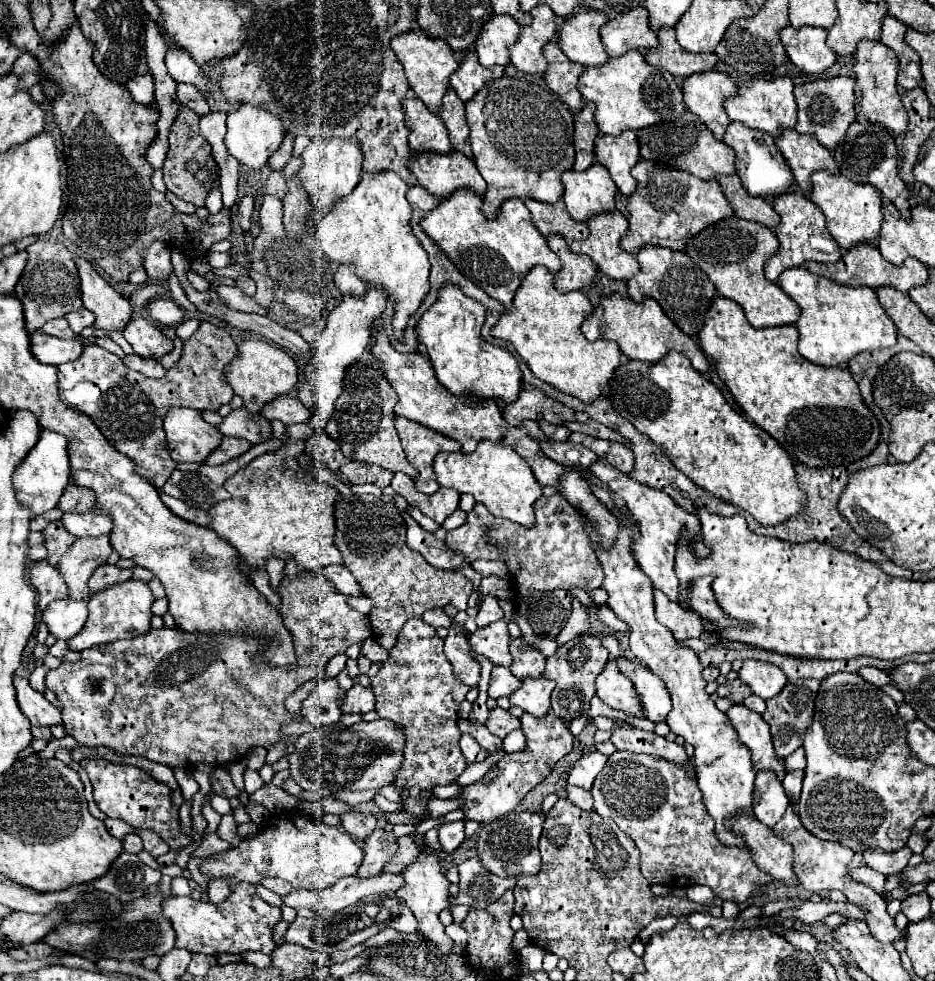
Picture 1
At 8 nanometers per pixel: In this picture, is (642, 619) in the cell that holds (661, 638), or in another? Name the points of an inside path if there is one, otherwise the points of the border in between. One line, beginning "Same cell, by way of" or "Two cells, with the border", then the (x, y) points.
Same cell, by way of (656, 626)

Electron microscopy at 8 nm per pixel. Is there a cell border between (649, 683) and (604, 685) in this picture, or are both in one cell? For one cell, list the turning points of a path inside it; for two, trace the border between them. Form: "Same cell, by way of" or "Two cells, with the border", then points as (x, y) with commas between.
Two cells, with the border (612, 659), (617, 665), (617, 670), (620, 670), (621, 674), (626, 675), (633, 683), (636, 693), (640, 696), (645, 718)

